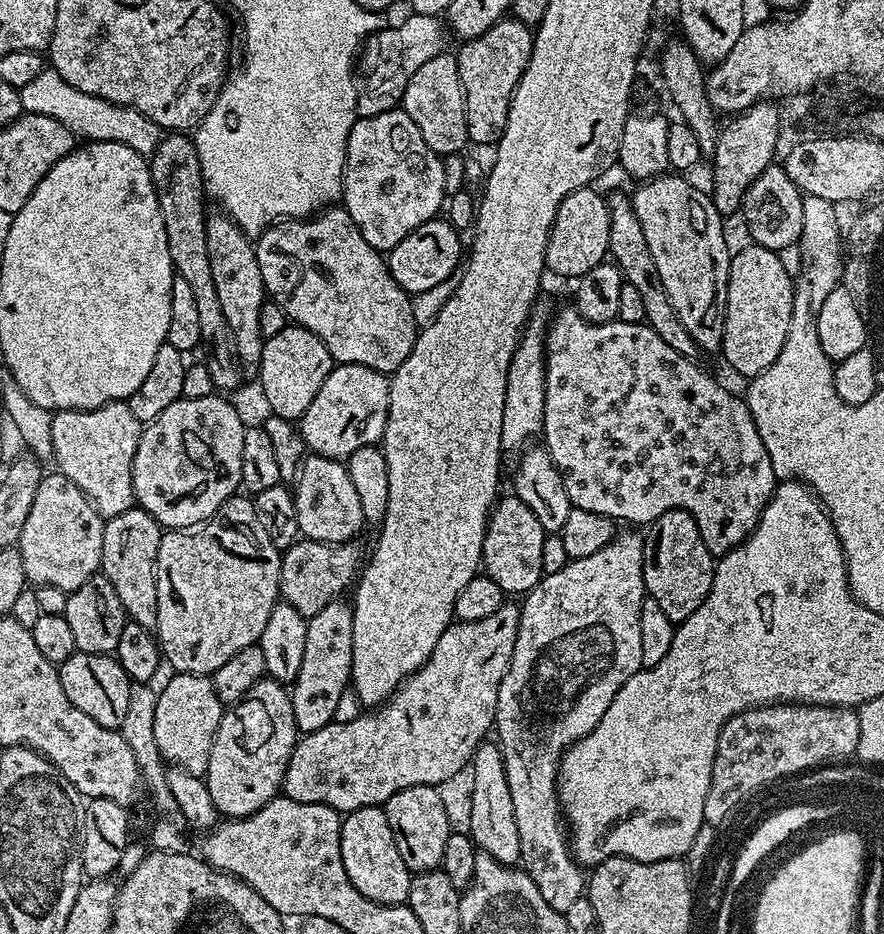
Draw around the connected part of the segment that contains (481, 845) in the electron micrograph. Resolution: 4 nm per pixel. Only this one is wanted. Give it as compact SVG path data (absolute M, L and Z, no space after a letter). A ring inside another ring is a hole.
M485 742L476 747L470 761L472 772L472 805L468 808L468 827L466 832L476 848L485 856L492 856L498 862L513 866L520 864L520 847L518 846L518 821L514 818L514 802L510 799L510 786L506 782L504 755L500 753L499 743Z

